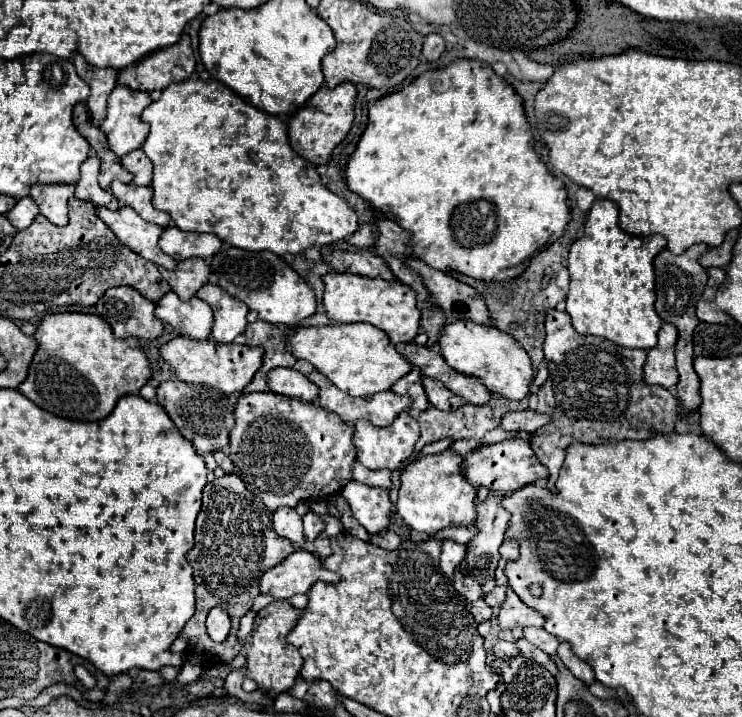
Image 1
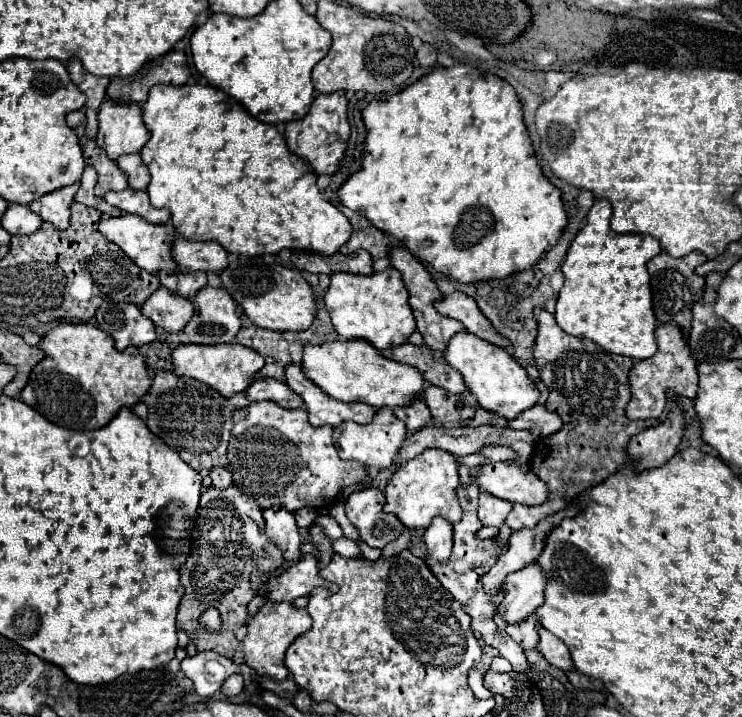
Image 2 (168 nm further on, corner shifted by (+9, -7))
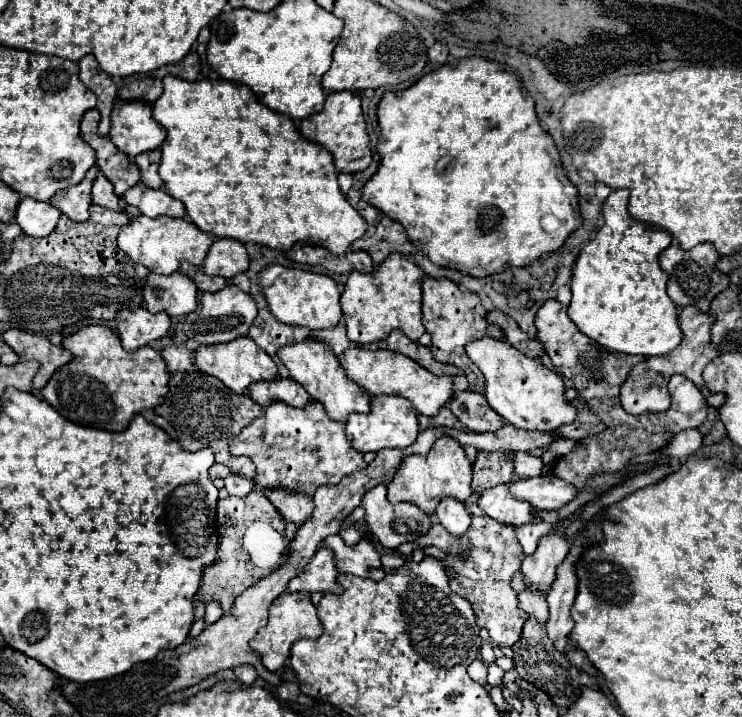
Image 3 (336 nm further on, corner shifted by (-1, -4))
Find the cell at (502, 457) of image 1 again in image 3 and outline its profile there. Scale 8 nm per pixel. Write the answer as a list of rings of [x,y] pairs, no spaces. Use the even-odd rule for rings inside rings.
[[[535,476],[513,482],[511,492],[519,500],[531,502],[539,510],[559,510],[577,496],[577,488],[557,476]]]

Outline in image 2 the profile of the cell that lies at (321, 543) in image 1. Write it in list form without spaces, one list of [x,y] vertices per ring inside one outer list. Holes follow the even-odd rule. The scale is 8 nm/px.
[[[311,525],[309,527],[309,535],[311,535],[311,543],[317,547],[319,551],[319,567],[325,567],[329,561],[331,561],[331,555],[333,555],[333,549],[331,549],[331,539],[323,533],[321,527],[317,525]]]

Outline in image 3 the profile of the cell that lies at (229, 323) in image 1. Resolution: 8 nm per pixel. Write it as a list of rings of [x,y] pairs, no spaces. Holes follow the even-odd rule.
[[[227,284],[223,290],[215,292],[215,294],[201,294],[195,312],[185,316],[183,322],[183,332],[189,340],[193,340],[199,346],[209,346],[209,344],[221,344],[221,342],[231,342],[239,336],[247,336],[253,318],[257,316],[257,306],[255,300],[239,290],[235,284]]]

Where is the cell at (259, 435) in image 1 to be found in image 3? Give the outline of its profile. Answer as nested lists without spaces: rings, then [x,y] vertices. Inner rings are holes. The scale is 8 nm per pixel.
[[[311,400],[307,406],[303,408],[293,408],[287,406],[283,402],[273,402],[271,406],[265,408],[265,414],[259,416],[257,420],[253,420],[251,426],[243,428],[239,436],[231,438],[229,444],[229,452],[235,456],[247,454],[251,456],[251,460],[257,466],[257,476],[255,476],[255,488],[263,490],[263,488],[289,488],[293,492],[305,492],[305,494],[315,494],[315,490],[323,484],[337,484],[343,476],[355,472],[355,470],[363,470],[367,464],[363,460],[361,452],[355,452],[345,436],[345,424],[343,422],[335,422],[327,416],[325,408],[317,402]]]

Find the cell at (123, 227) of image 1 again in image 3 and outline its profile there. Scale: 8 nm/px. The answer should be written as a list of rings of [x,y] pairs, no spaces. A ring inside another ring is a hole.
[[[141,214],[137,218],[131,218],[131,222],[119,232],[119,248],[133,262],[143,264],[151,272],[157,272],[163,276],[177,272],[183,260],[195,266],[201,266],[211,244],[213,244],[213,238],[203,230],[195,228],[195,224],[191,224],[185,218],[167,218],[167,216],[147,218]]]

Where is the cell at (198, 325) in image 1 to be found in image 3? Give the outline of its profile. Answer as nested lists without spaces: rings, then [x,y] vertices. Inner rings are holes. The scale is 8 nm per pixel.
[[[149,272],[143,288],[145,308],[153,314],[167,312],[169,316],[187,316],[197,306],[197,288],[187,274],[175,272],[171,276],[161,276]]]

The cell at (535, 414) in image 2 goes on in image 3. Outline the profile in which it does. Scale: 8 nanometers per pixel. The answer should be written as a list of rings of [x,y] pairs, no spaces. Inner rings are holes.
[[[581,404],[579,408],[579,414],[577,414],[577,420],[567,424],[567,426],[561,426],[559,428],[559,434],[563,438],[571,438],[571,440],[583,440],[587,436],[593,436],[593,434],[599,434],[603,432],[607,426],[587,408],[587,404]]]

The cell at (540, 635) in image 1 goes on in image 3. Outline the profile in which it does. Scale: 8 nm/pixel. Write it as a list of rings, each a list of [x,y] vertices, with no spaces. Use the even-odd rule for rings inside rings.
[[[527,588],[519,592],[519,608],[525,610],[529,616],[535,616],[541,624],[547,622],[547,616],[549,616],[547,602],[545,602],[545,596],[539,596],[539,592],[527,592]]]

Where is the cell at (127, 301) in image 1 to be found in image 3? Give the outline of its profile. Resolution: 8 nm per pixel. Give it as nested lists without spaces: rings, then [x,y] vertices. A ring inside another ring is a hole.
[[[123,308],[117,316],[117,332],[125,350],[137,350],[149,342],[163,338],[171,326],[165,312],[151,314],[147,308]]]

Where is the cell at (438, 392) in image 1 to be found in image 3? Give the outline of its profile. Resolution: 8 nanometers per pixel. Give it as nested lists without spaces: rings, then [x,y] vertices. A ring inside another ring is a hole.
[[[469,390],[455,394],[449,408],[471,432],[495,432],[503,426],[503,418],[493,412],[483,394]]]

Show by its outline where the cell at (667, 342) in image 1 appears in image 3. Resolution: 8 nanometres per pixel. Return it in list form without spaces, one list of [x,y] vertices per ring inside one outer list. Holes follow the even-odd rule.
[[[687,306],[687,308],[681,310],[679,324],[681,324],[681,330],[685,334],[683,342],[675,350],[671,350],[669,354],[647,358],[647,360],[643,360],[643,362],[639,362],[637,366],[631,368],[627,380],[621,386],[621,406],[625,408],[625,412],[637,416],[637,414],[645,414],[645,412],[663,412],[665,408],[669,408],[667,384],[669,384],[669,378],[673,374],[685,374],[691,382],[697,384],[697,388],[705,396],[711,394],[707,390],[705,382],[701,380],[701,372],[703,372],[705,364],[709,364],[719,354],[719,350],[713,348],[713,344],[711,344],[711,326],[713,326],[713,322],[715,322],[713,314],[699,312],[699,308],[695,308],[695,306]]]

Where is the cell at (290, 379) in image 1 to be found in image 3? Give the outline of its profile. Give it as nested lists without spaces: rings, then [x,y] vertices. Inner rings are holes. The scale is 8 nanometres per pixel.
[[[279,378],[279,380],[271,380],[271,382],[255,382],[249,386],[249,396],[263,408],[273,402],[285,402],[289,406],[301,408],[311,400],[307,390],[291,378]]]

